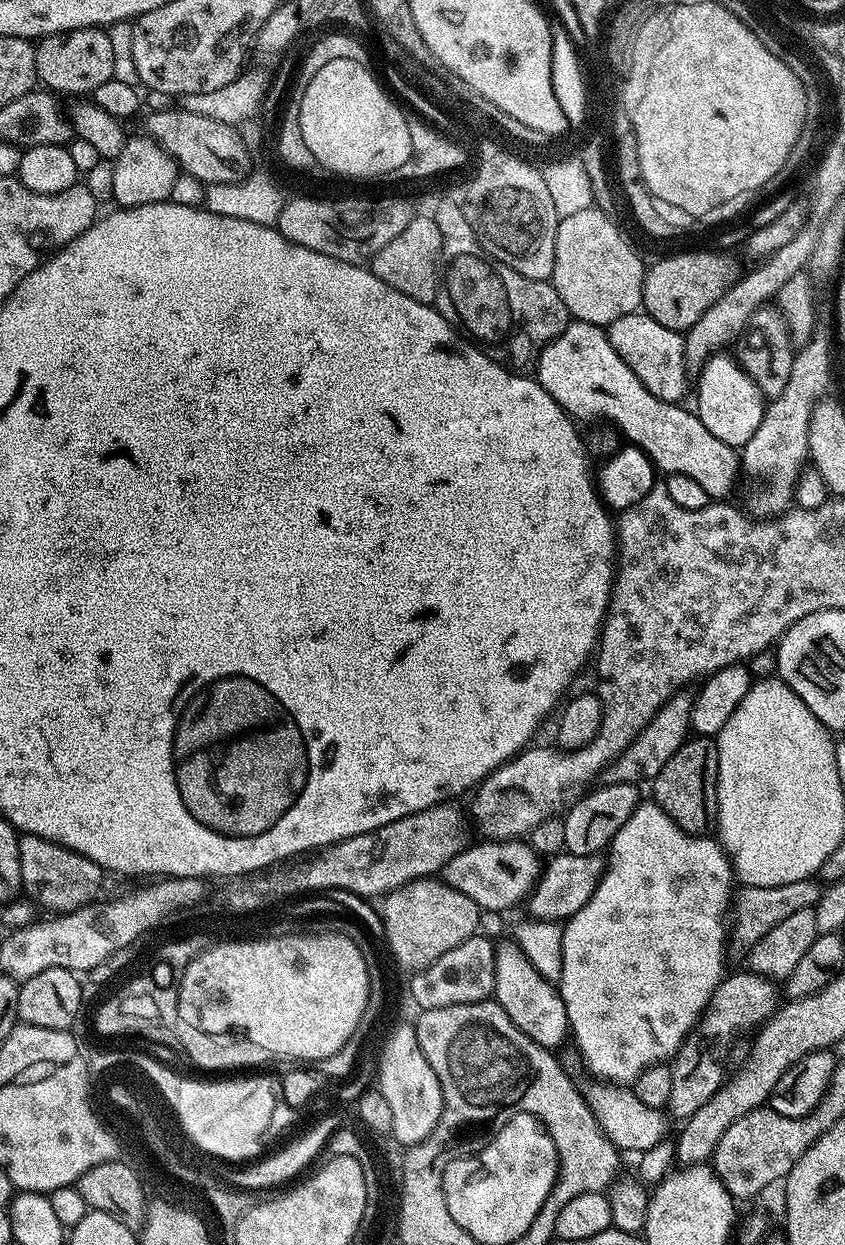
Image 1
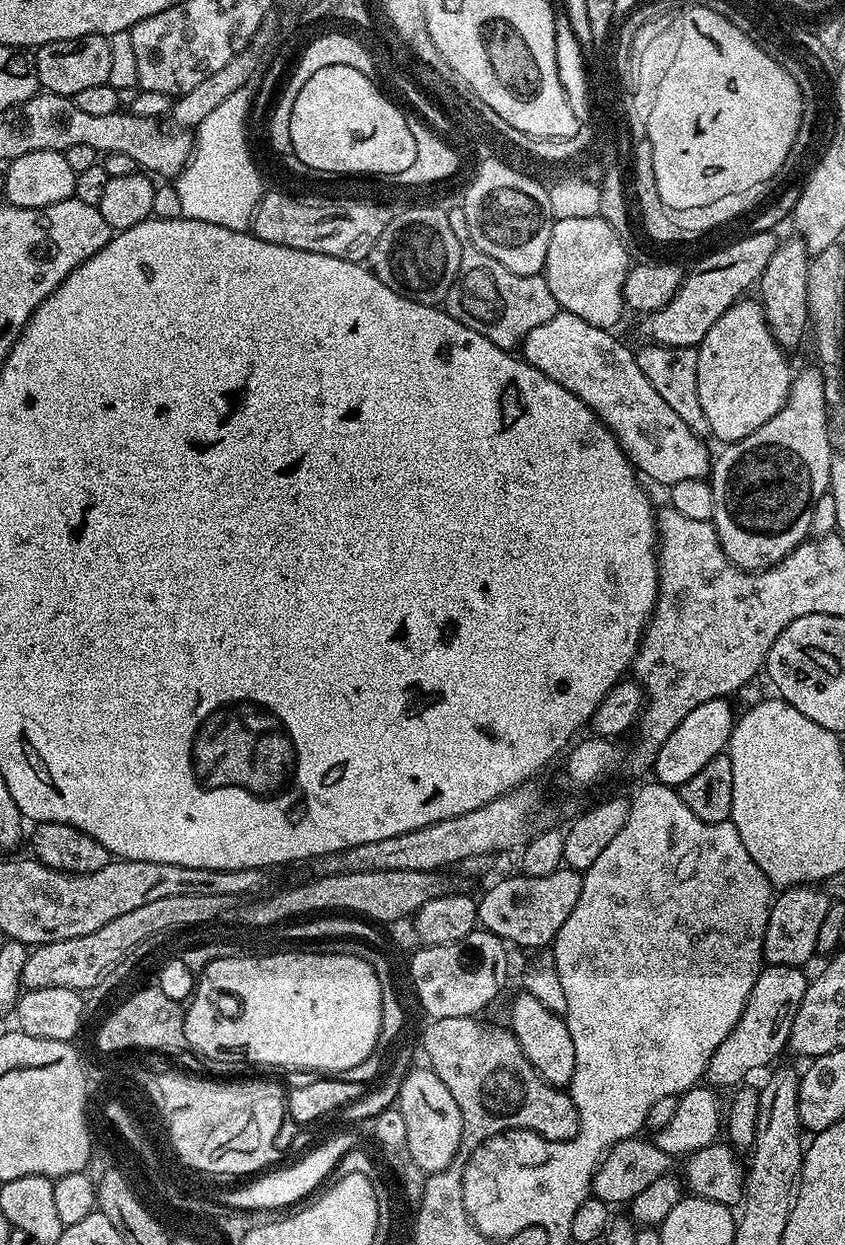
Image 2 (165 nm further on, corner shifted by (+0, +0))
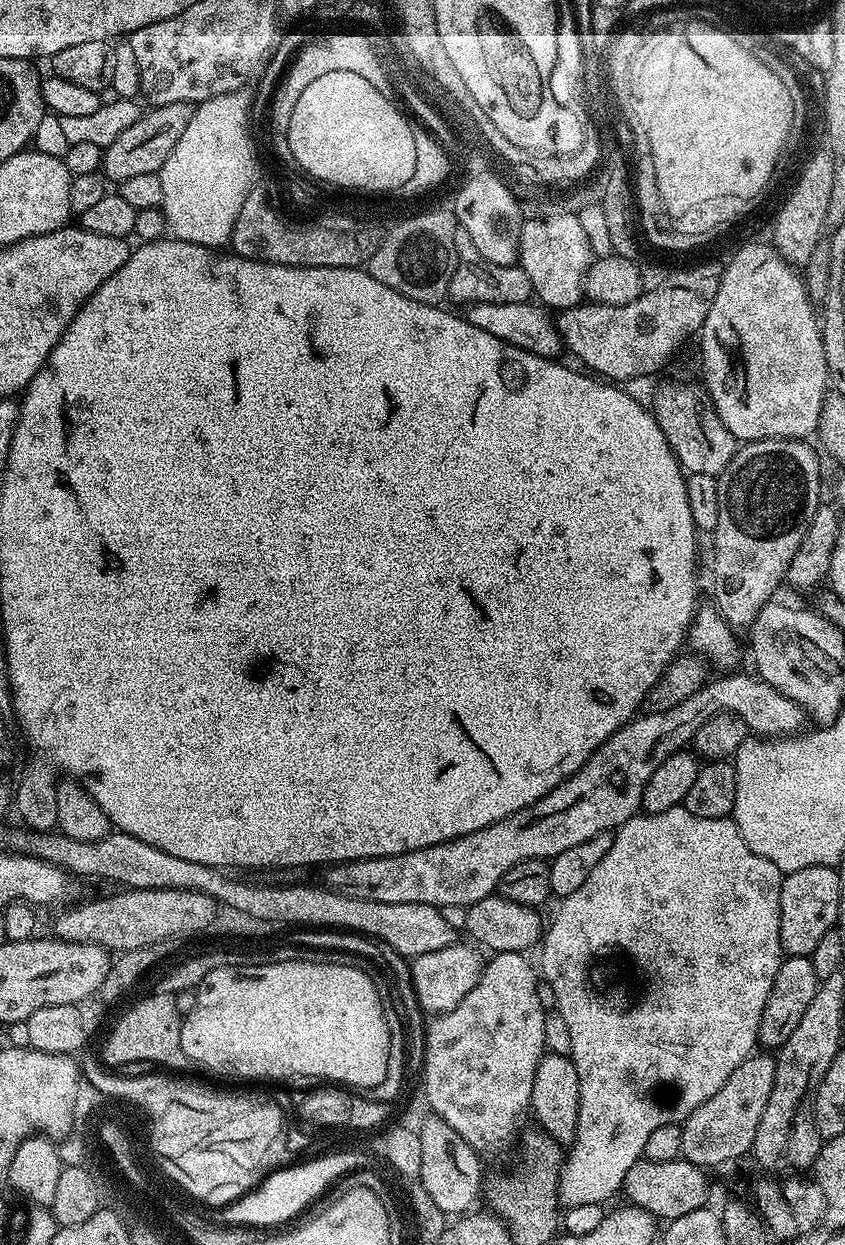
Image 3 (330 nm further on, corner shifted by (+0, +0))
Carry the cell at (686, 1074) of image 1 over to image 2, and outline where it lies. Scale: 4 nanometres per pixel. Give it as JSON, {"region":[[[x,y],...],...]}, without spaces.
{"region":[[[773,964],[761,967],[754,988],[750,990],[748,1001],[742,1010],[742,1018],[734,1026],[734,1030],[726,1034],[722,1046],[718,1046],[708,1060],[706,1080],[709,1085],[717,1089],[731,1089],[733,1086],[743,1085],[751,1072],[766,1067],[771,1060],[779,1058],[780,1051],[788,1048],[790,1030],[794,1026],[794,1014],[798,1014],[798,1006],[802,1006],[802,998],[806,998],[810,983],[809,973],[804,971],[803,967]]]}

